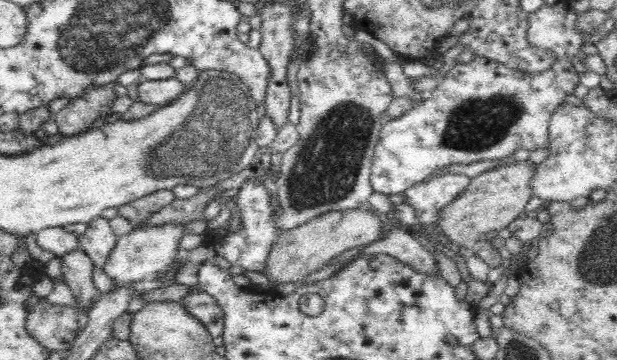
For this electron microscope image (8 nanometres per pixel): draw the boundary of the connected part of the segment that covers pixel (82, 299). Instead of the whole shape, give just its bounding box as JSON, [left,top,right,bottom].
[60,248,100,312]

